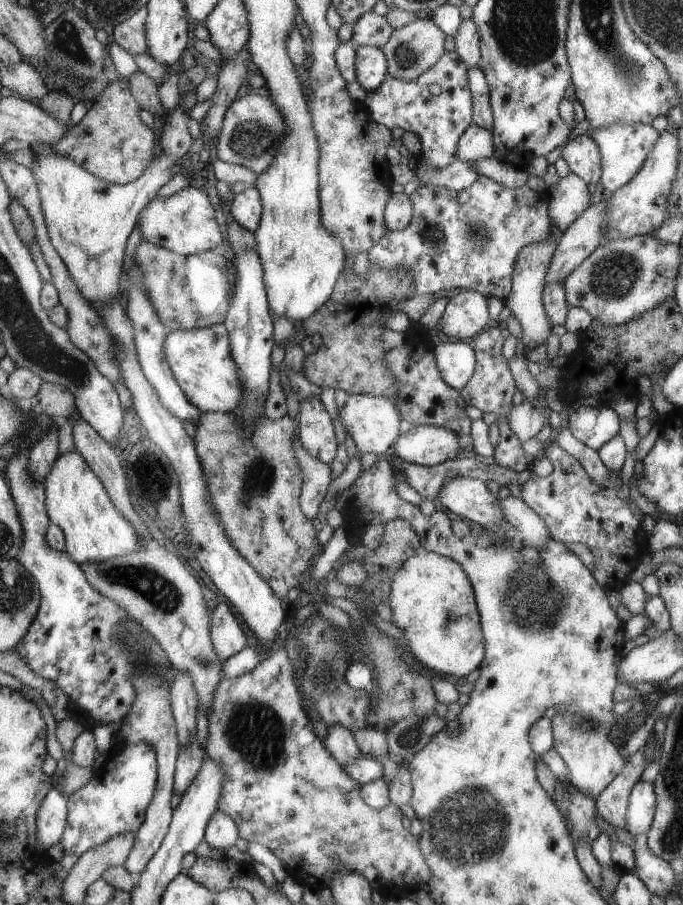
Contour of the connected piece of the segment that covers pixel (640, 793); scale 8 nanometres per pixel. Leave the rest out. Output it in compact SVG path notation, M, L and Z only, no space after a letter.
M639 779L631 787L628 796L624 828L629 834L635 836L647 832L654 815L655 805L654 784Z

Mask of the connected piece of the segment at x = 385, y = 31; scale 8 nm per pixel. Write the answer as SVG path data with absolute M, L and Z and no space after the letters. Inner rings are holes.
M372 10L365 13L354 25L352 41L357 46L373 45L382 48L391 38L394 29L387 22L387 18L376 14Z

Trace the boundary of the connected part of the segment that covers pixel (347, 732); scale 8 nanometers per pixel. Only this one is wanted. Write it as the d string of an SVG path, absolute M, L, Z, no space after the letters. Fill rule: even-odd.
M345 725L327 726L327 734L324 740L329 752L343 765L350 763L364 754L359 748L359 743L353 731Z

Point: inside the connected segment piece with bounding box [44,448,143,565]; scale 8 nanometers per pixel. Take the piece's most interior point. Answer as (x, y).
(78, 501)

